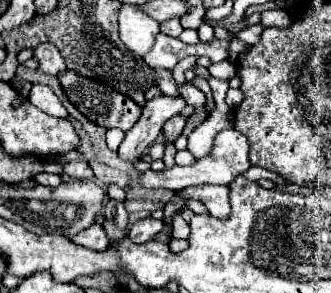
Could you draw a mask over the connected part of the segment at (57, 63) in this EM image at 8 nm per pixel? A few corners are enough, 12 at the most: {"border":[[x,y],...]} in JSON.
{"border":[[40,44],[34,58],[46,74],[66,70],[66,64],[52,44]]}

